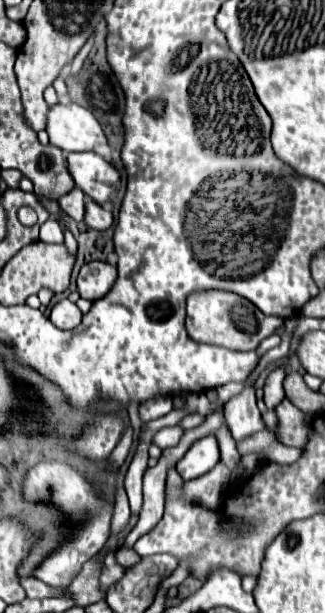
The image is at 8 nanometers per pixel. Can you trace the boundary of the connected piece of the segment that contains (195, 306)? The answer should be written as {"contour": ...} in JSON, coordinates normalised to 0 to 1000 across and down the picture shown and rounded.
{"contour":[[[683,473],[591,476],[578,483],[572,509],[578,509],[572,538],[591,555],[658,561],[658,564],[689,564],[708,571],[788,571],[788,564],[812,551],[837,548],[868,529],[868,519],[818,515],[745,483],[714,480],[714,476],[683,476]]]}

